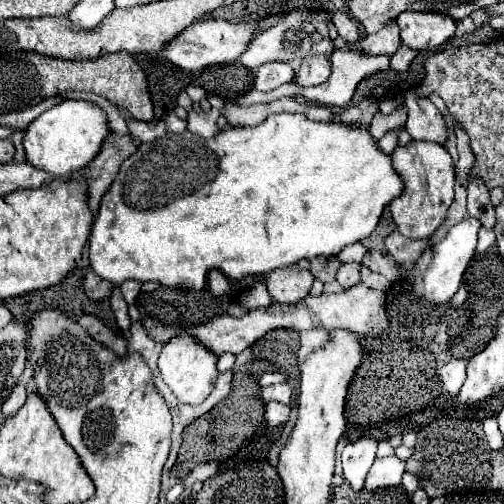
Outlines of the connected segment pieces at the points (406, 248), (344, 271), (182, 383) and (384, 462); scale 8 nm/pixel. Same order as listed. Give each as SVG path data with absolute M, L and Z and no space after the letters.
M400 231L390 233L384 243L386 243L388 255L392 255L394 261L400 265L410 265L410 263L418 261L418 257L424 253L424 249L430 247L430 241L406 239Z
M344 263L340 265L338 269L338 275L336 275L336 281L344 287L344 289L350 289L354 285L360 283L360 263Z
M180 335L180 337L170 339L164 345L160 359L158 359L158 367L160 367L160 373L166 381L166 385L172 389L172 393L182 403L200 405L210 395L210 391L216 383L216 377L218 377L216 361L218 361L218 357L214 353L210 353L208 349L202 349L202 345L198 345L198 341L194 341L192 337Z
M390 455L386 459L376 459L364 489L378 489L378 487L392 487L392 485L400 485L404 475L404 461L400 461L396 455Z

